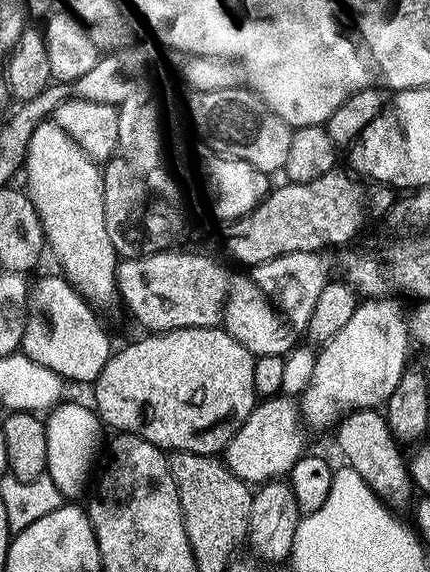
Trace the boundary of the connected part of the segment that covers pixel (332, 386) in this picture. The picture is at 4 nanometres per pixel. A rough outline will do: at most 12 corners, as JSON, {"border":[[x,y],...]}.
{"border":[[359,301],[317,351],[305,425],[378,408],[412,347],[404,310]]}

